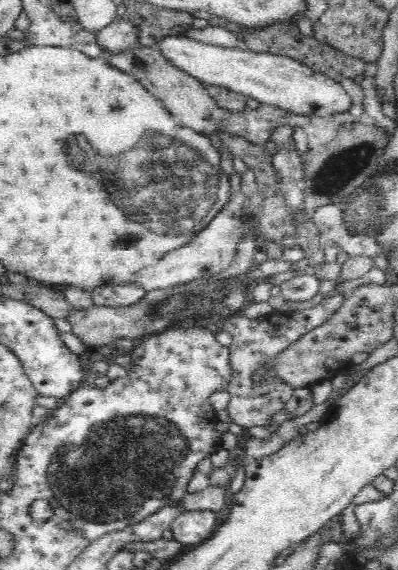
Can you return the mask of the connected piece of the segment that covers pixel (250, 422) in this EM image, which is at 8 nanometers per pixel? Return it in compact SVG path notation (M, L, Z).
M334 290L326 298L322 298L320 304L306 308L302 312L287 314L274 314L272 312L256 319L249 319L243 313L238 313L225 320L222 330L229 332L232 336L232 342L229 346L232 376L227 388L231 399L226 410L233 422L249 429L255 426L271 427L272 416L284 408L295 388L283 380L256 384L252 380L252 376L258 370L266 368L266 364L272 358L276 358L280 352L284 352L288 346L292 346L292 343L297 342L303 334L326 322L326 319L344 305L345 301L346 294Z

